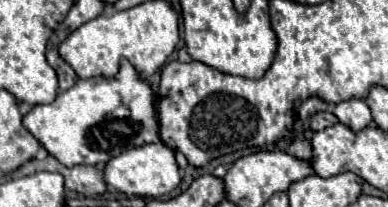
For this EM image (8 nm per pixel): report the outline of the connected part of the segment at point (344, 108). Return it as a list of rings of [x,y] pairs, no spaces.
[[[361,98],[335,104],[333,114],[339,118],[341,124],[347,124],[351,130],[363,130],[367,124],[371,124],[369,106]]]

